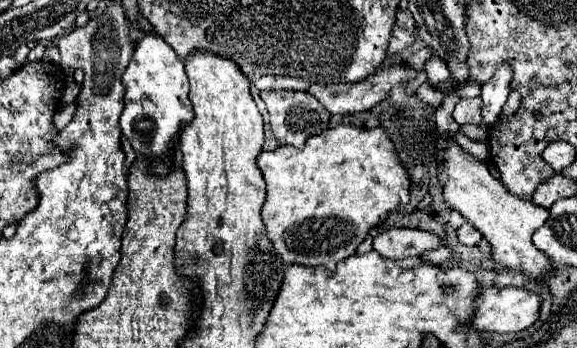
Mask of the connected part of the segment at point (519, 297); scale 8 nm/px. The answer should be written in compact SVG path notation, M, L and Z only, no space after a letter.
M493 286L493 288L485 288L477 298L475 316L471 324L479 332L521 332L539 320L539 310L541 310L539 294L533 294L525 288L515 288L515 286L509 286L509 288Z

